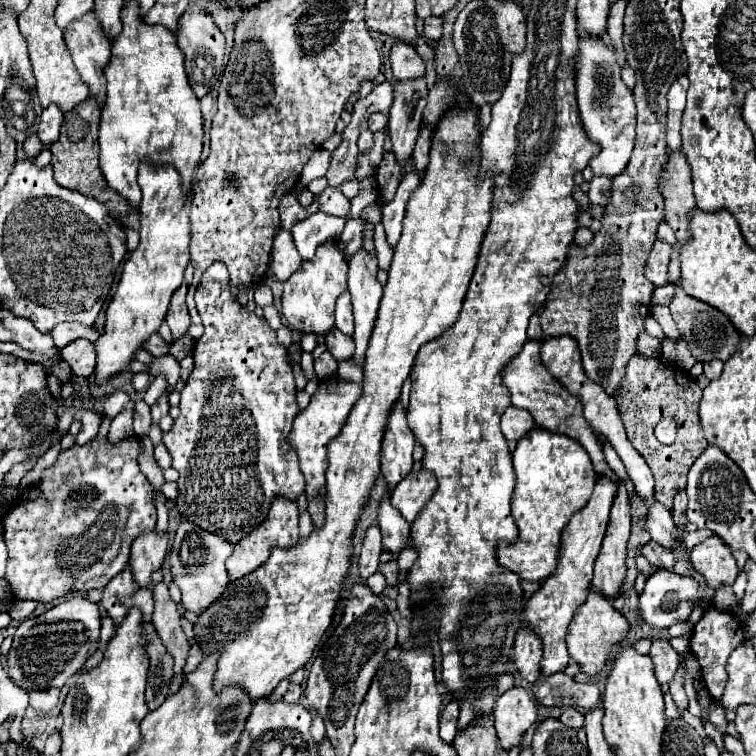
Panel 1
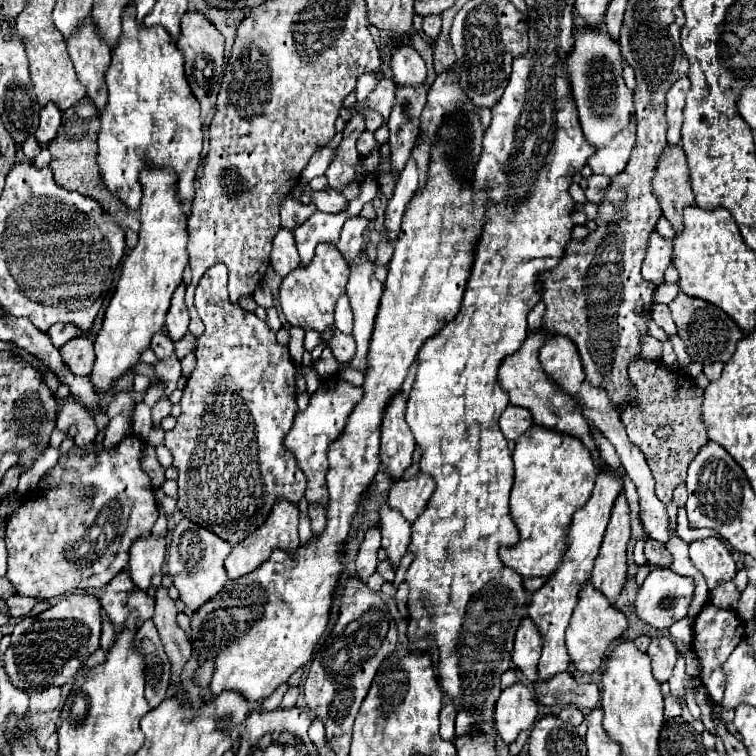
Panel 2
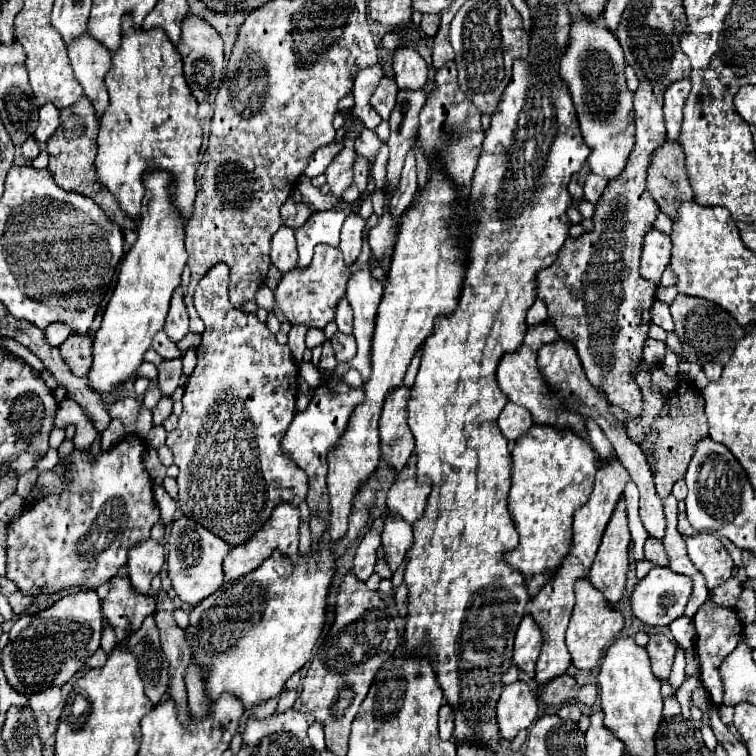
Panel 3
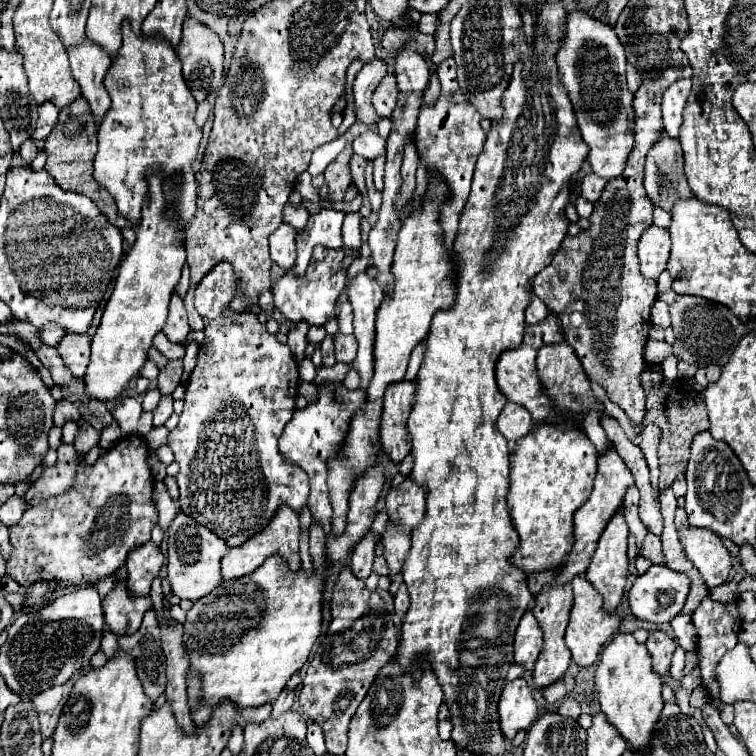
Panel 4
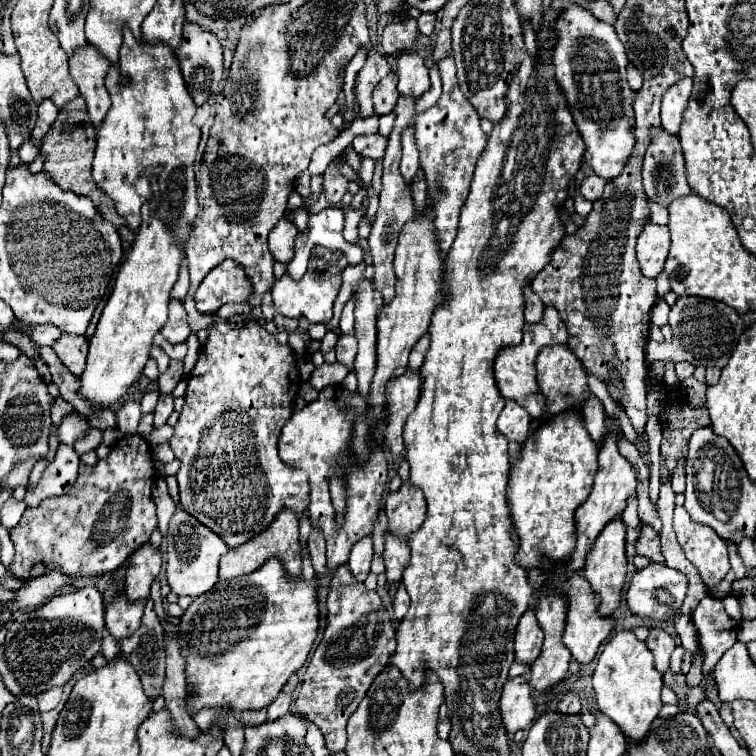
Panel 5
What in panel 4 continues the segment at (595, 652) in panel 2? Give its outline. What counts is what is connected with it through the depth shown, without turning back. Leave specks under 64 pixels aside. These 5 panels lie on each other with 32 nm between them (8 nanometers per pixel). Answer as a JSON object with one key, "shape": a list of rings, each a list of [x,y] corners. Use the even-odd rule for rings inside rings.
{"shape":[[[580,574],[574,576],[572,580],[572,592],[574,592],[574,606],[570,610],[570,622],[568,622],[568,630],[564,636],[564,642],[568,646],[568,650],[572,652],[572,660],[578,666],[590,666],[596,662],[600,648],[604,644],[610,642],[610,638],[618,632],[620,626],[620,616],[616,614],[608,614],[602,610],[602,602],[600,602],[600,594],[592,588],[592,584]]]}

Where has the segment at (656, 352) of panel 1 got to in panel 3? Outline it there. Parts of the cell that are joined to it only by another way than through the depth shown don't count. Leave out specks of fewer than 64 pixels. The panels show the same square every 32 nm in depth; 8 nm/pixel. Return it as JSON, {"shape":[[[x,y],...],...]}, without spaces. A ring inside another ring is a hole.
{"shape":[[[648,337],[646,344],[644,344],[644,362],[648,362],[648,364],[661,363],[665,356],[666,348],[665,342]]]}

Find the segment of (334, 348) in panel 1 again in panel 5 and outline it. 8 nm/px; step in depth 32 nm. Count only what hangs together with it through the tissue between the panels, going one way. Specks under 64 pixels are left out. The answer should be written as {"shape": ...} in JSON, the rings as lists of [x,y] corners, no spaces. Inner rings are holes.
{"shape":[[[340,336],[336,346],[336,362],[354,370],[354,356],[356,356],[356,336]]]}

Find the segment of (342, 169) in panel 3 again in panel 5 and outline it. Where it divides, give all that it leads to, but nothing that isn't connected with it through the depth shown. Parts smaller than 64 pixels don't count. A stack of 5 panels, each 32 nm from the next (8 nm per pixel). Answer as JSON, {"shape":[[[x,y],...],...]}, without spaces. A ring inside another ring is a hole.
{"shape":[[[328,166],[326,172],[322,174],[322,178],[324,178],[324,194],[326,194],[328,202],[338,204],[340,198],[346,194],[348,180],[338,172],[336,166]]]}

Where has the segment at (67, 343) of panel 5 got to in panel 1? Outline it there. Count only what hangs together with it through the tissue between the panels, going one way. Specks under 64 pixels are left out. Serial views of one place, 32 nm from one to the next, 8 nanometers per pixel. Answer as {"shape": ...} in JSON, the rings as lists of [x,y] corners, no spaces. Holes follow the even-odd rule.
{"shape":[[[78,338],[70,344],[66,344],[62,350],[60,350],[60,356],[64,362],[70,364],[72,372],[76,376],[84,376],[88,378],[92,372],[94,372],[94,366],[96,366],[96,354],[94,354],[94,346],[92,342],[84,340],[84,338]]]}

